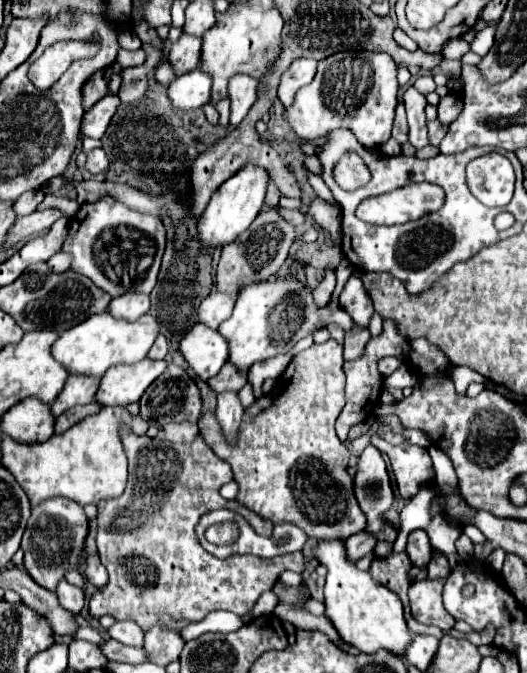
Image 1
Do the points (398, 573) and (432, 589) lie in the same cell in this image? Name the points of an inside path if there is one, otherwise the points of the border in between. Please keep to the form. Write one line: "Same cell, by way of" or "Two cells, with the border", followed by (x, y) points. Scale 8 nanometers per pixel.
Two cells, with the border (411, 582), (411, 586), (409, 587), (407, 595), (409, 598), (409, 605), (411, 608), (412, 616), (418, 622), (420, 622), (420, 624), (430, 625)

